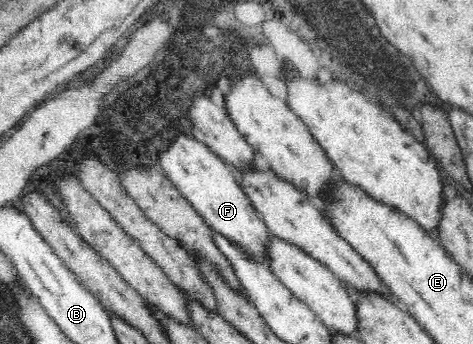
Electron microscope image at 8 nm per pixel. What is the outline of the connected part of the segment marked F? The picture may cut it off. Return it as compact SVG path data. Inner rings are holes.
M183 133L168 139L163 151L157 153L157 163L174 187L204 219L211 232L217 233L235 248L239 248L249 262L270 265L269 249L274 236L253 207L249 196L242 190L241 182L230 166L197 137L189 137Z

